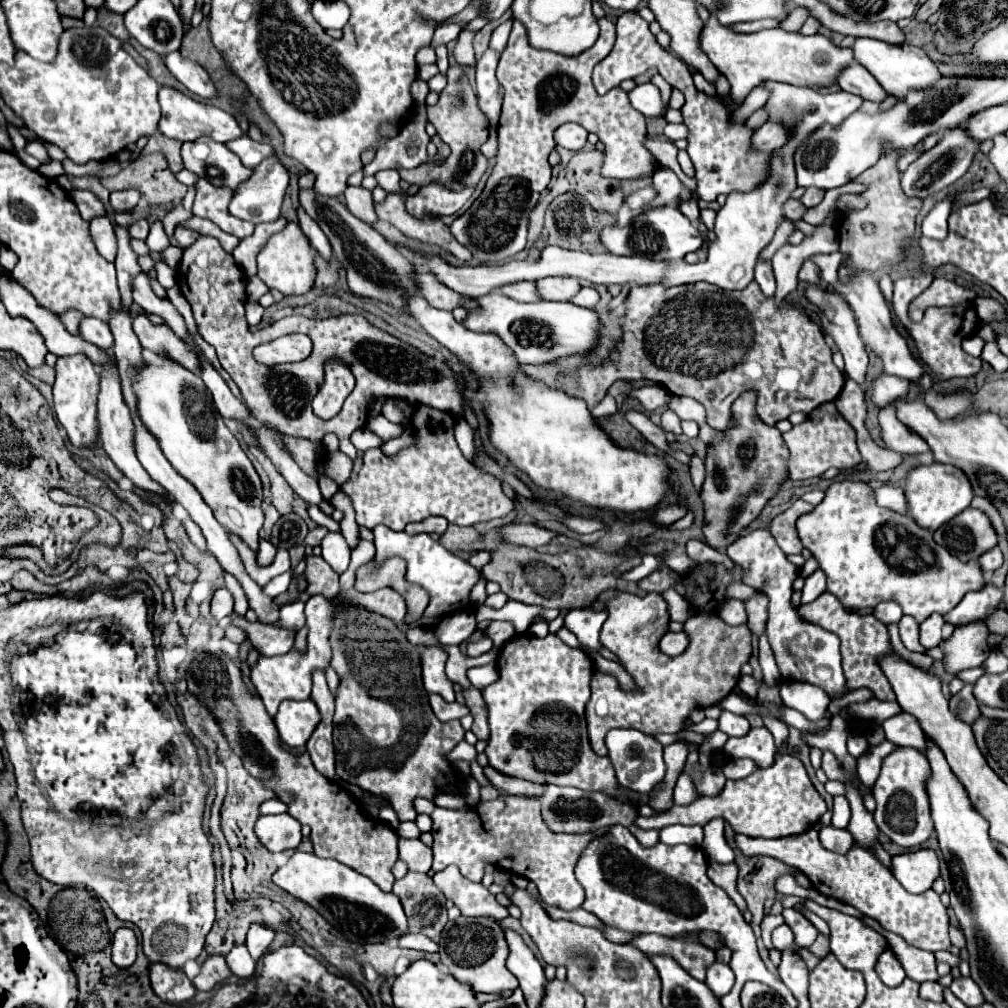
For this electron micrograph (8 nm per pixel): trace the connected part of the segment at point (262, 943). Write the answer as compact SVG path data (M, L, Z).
M252 924L248 930L248 938L246 938L246 946L248 946L250 956L254 960L260 960L268 952L268 946L272 940L274 940L272 928L262 926L262 924Z

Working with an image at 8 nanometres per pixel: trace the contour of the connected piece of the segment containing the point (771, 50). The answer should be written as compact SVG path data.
M714 16L704 24L700 46L710 62L728 78L732 86L730 98L734 104L740 104L762 80L778 80L806 88L828 88L836 82L842 68L856 62L850 48L840 48L820 34L804 36L800 32L786 32L780 26L754 34L738 34L722 26Z

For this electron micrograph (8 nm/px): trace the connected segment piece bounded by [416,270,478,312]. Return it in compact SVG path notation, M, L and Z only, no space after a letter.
M420 270L416 274L416 282L422 290L422 296L430 302L430 306L438 308L438 310L454 310L456 306L464 306L468 312L478 308L478 302L474 298L462 298L462 294L450 290L448 286L444 286L442 282L438 282L438 278L426 270Z

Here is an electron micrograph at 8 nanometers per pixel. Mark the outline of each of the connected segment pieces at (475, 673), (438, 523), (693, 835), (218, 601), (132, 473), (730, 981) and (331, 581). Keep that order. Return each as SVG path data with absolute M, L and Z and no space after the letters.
M490 662L486 666L478 666L478 668L470 668L468 670L468 680L478 690L484 690L488 684L496 682L496 678L498 678L498 668L496 668L494 662Z
M430 516L421 522L412 522L404 528L410 535L418 534L418 532L436 532L436 534L444 534L448 528L448 520L442 516Z
M668 826L660 830L660 842L664 844L702 844L702 826Z
M220 588L214 592L212 600L210 600L210 614L220 620L224 616L228 616L234 608L234 600L232 600L232 594L226 590L226 588Z
M110 368L108 372L102 374L102 380L100 380L100 396L98 396L98 428L100 428L100 442L102 442L102 448L104 452L110 456L110 460L118 466L118 470L130 478L134 482L134 486L146 490L146 492L154 492L158 496L162 496L168 504L172 502L170 494L166 494L162 490L162 486L158 486L158 482L154 482L150 478L150 474L146 474L146 470L142 470L142 464L138 462L136 454L134 454L134 446L132 446L132 434L134 434L134 424L132 424L132 418L130 418L130 412L126 410L126 404L124 404L124 398L122 398L122 392L120 392L120 382L118 382L118 376L114 372L114 368Z
M714 962L712 966L708 966L706 986L714 992L714 996L722 998L722 996L728 994L728 992L732 990L732 986L734 986L734 972L730 970L728 964Z
M306 556L306 594L322 594L326 598L334 598L338 594L338 572L332 570L332 566L322 556Z

